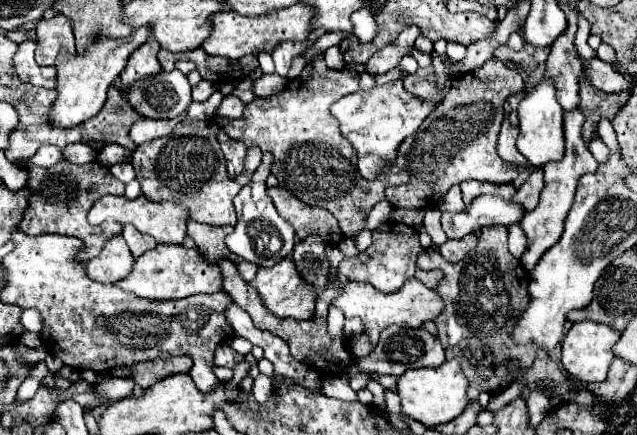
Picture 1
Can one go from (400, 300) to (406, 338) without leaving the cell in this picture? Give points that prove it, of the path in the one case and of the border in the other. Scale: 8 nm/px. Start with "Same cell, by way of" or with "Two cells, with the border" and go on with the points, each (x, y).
Two cells, with the border (374, 347), (377, 346), (378, 340), (380, 339), (380, 334), (391, 325), (400, 325), (403, 327), (410, 328), (419, 328), (423, 326)

